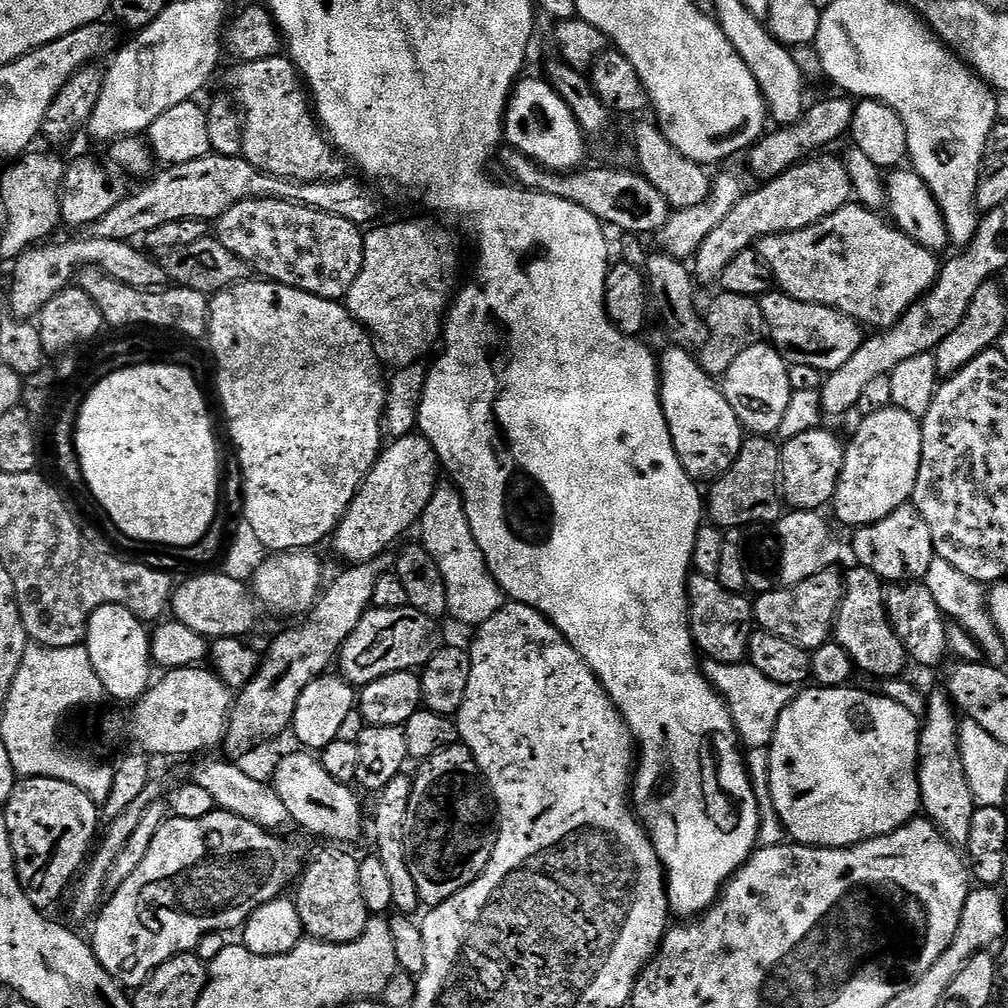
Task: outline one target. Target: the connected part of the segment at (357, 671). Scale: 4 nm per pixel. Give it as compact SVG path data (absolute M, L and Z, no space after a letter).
M372 608L365 612L362 622L346 638L340 647L338 672L349 684L363 686L395 672L416 672L434 658L434 654L442 647L440 627L437 621L413 608L398 610L378 610Z

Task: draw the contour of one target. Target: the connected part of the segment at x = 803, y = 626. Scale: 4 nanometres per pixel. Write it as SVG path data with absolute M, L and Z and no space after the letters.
M835 567L814 574L814 578L806 578L806 582L795 586L776 586L771 592L762 592L754 600L754 620L763 631L774 634L778 638L786 638L786 642L794 642L799 648L813 649L829 643L834 636L836 615L844 597L844 576L836 573Z

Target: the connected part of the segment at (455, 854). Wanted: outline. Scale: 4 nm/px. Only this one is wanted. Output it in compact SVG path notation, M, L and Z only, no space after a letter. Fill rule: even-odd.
M457 742L449 748L443 748L417 768L420 769L414 772L410 810L406 810L404 845L414 886L418 886L421 905L435 906L473 884L486 870L494 854L498 835L498 809L472 751L465 748L463 743Z

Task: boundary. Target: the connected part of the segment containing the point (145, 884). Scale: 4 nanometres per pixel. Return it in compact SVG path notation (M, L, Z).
M219 810L206 814L206 818L194 818L193 820L169 818L165 820L164 825L158 830L158 834L154 834L154 842L150 842L150 850L146 850L146 858L142 858L142 866L138 866L138 870L134 870L134 874L130 874L130 878L126 878L118 885L107 897L106 903L99 909L98 915L95 917L96 929L93 930L92 936L90 935L90 943L92 952L103 966L105 973L111 976L117 985L125 984L129 990L141 988L152 975L153 970L162 966L162 962L166 962L171 956L177 956L179 952L196 952L200 940L204 936L212 933L228 934L231 928L239 929L259 907L271 900L283 897L286 892L284 887L292 879L292 883L297 879L302 864L296 861L295 850L287 848L278 837L280 836L270 834L268 830L258 827L254 822L247 821L246 818Z

